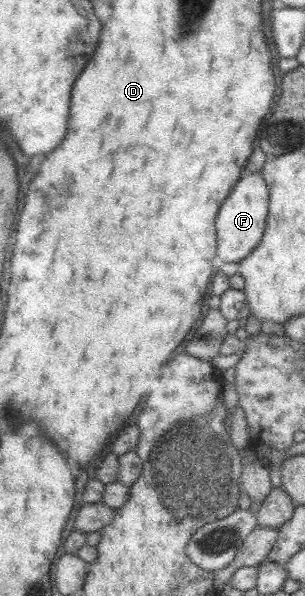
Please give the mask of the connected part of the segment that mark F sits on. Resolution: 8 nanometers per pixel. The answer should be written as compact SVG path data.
M244 167L226 199L220 204L215 217L217 255L224 263L238 263L258 245L264 233L269 204L268 186L260 173Z

